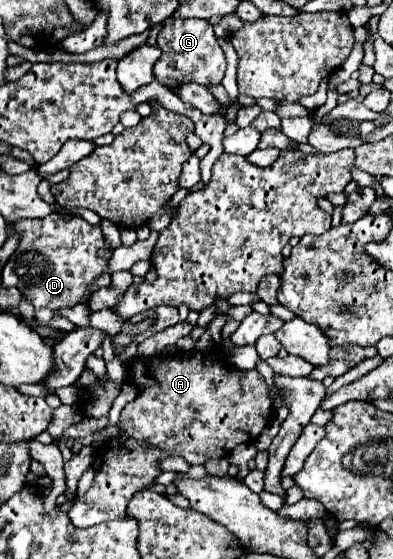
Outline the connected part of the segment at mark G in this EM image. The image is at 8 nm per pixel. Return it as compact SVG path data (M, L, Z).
M167 19L157 35L157 45L163 55L155 63L155 77L165 87L175 87L183 81L195 81L199 85L217 85L225 73L225 55L213 33L213 25L207 19Z

